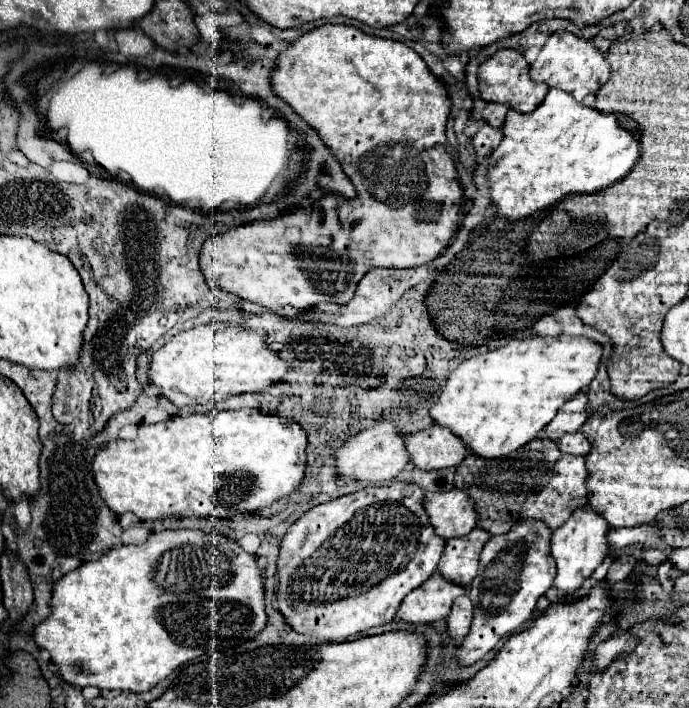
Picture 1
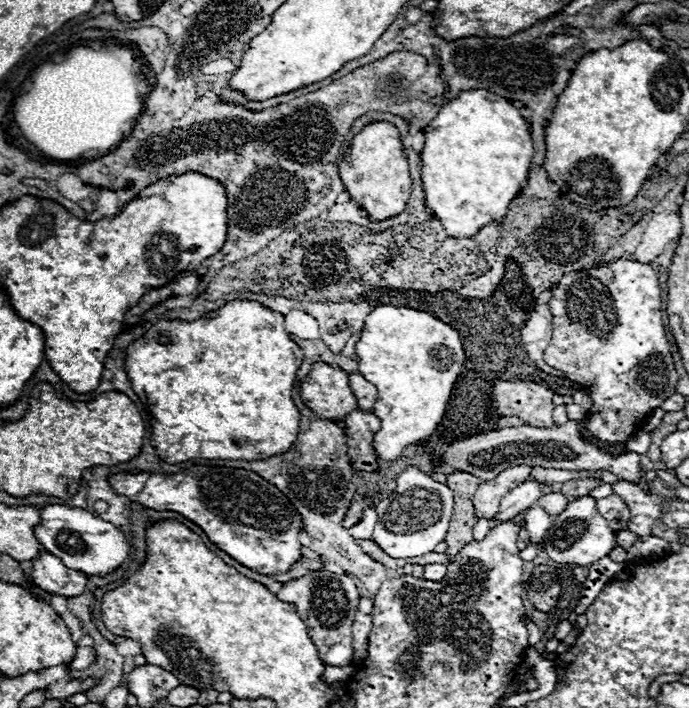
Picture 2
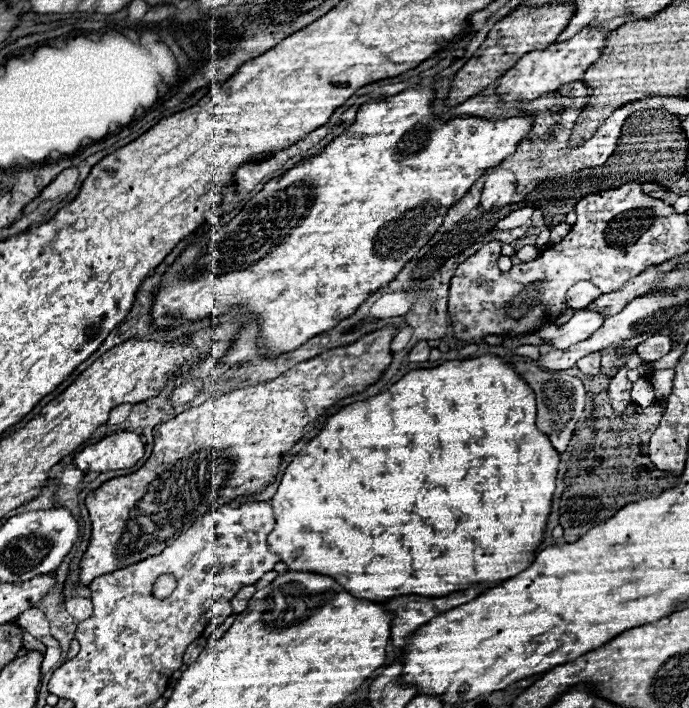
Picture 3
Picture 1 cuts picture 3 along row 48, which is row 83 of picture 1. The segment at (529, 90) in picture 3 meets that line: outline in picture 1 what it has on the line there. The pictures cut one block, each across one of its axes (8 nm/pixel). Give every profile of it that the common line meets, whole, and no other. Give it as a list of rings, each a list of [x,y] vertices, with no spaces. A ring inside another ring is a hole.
[[[568,32],[550,34],[538,54],[538,60],[530,68],[530,78],[534,82],[544,82],[548,88],[566,90],[578,102],[582,102],[584,96],[594,94],[602,86],[602,82],[608,80],[608,76],[610,76],[610,64],[606,62],[606,54],[600,52],[592,40],[582,40]]]

